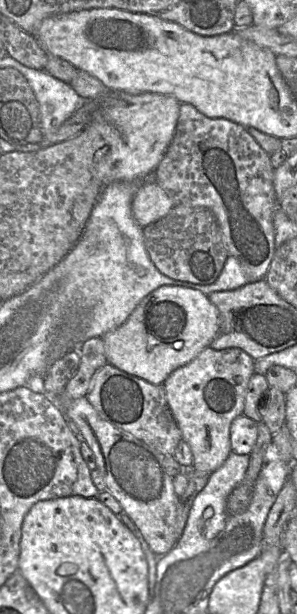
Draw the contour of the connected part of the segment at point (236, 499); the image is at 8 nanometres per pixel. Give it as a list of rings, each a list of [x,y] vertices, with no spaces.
[[[263,421],[258,423],[258,437],[250,454],[250,462],[243,481],[233,489],[226,499],[226,512],[229,515],[243,513],[249,506],[258,474],[264,460],[264,454],[272,442],[273,435]]]

